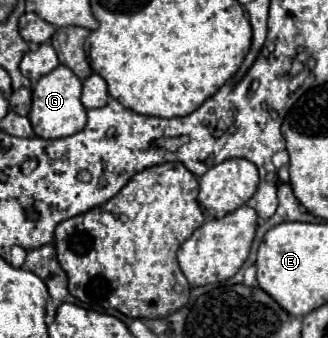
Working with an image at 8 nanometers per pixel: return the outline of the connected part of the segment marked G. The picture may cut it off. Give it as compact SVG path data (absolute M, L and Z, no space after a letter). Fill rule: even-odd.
M58 65L54 71L44 75L32 91L32 109L28 119L34 133L44 139L60 139L82 131L86 125L86 109L80 101L80 91L82 81L64 65Z

